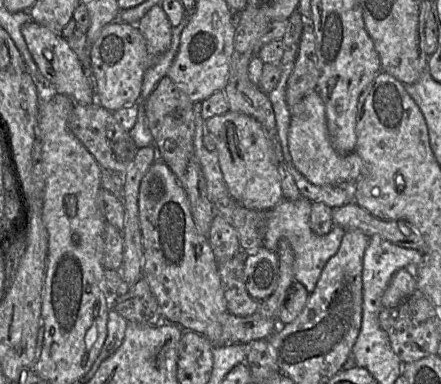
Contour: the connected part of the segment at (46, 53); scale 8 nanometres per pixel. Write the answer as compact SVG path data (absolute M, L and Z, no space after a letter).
M34 21L23 25L21 32L39 71L56 93L70 97L76 104L91 105L96 102L96 94L86 77L86 69L69 47L67 39Z

